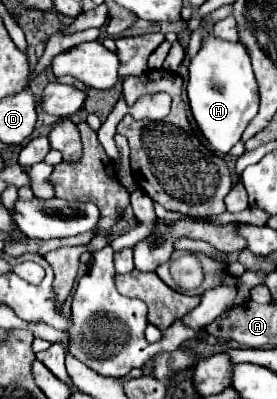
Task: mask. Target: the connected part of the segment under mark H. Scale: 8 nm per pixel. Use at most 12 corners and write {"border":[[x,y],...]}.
{"border":[[210,33],[188,65],[192,115],[226,155],[258,113],[242,43]]}

